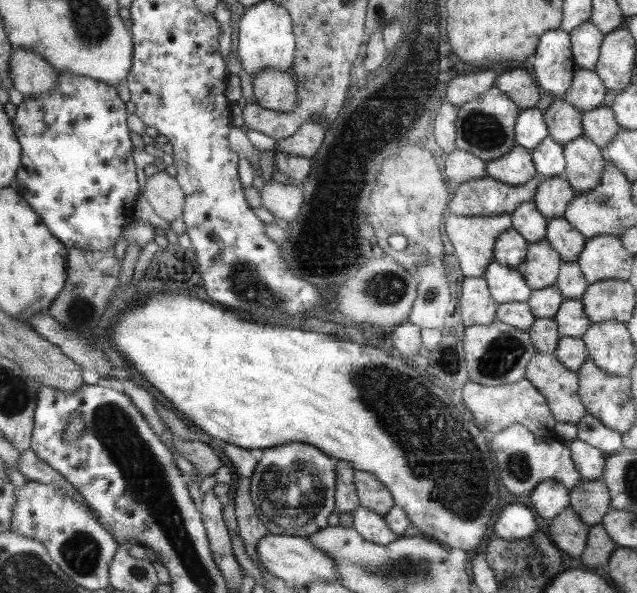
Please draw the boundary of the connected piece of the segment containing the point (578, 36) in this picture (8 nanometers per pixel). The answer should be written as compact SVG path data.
M590 21L581 24L572 32L572 56L580 69L595 70L600 59L600 47L604 33Z

